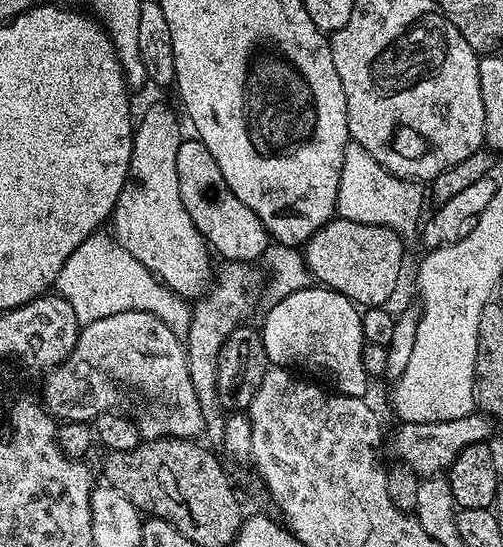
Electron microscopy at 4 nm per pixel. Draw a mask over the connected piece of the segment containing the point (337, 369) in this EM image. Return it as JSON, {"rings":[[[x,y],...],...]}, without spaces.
{"rings":[[[310,285],[276,300],[272,306],[273,308],[266,313],[265,320],[259,323],[259,330],[263,337],[263,349],[267,349],[267,357],[272,366],[300,369],[302,372],[310,371],[310,373],[305,373],[310,376],[318,375],[318,377],[313,376],[318,380],[326,379],[326,381],[321,381],[328,384],[338,395],[356,399],[368,396],[371,380],[367,369],[363,369],[363,349],[367,340],[363,315],[356,303],[344,296],[343,293],[333,291],[329,287]]]}

